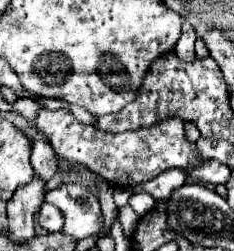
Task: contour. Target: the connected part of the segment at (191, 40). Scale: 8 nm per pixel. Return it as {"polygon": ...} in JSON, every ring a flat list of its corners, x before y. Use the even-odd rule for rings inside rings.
{"polygon":[[183,23,181,37,179,37,177,45,175,45,175,51,177,51,177,55,179,55,183,61,193,61,193,59,195,59,195,49,193,49,193,45,195,45,195,39,197,39,197,33,195,33,193,25,189,25,189,23]]}

